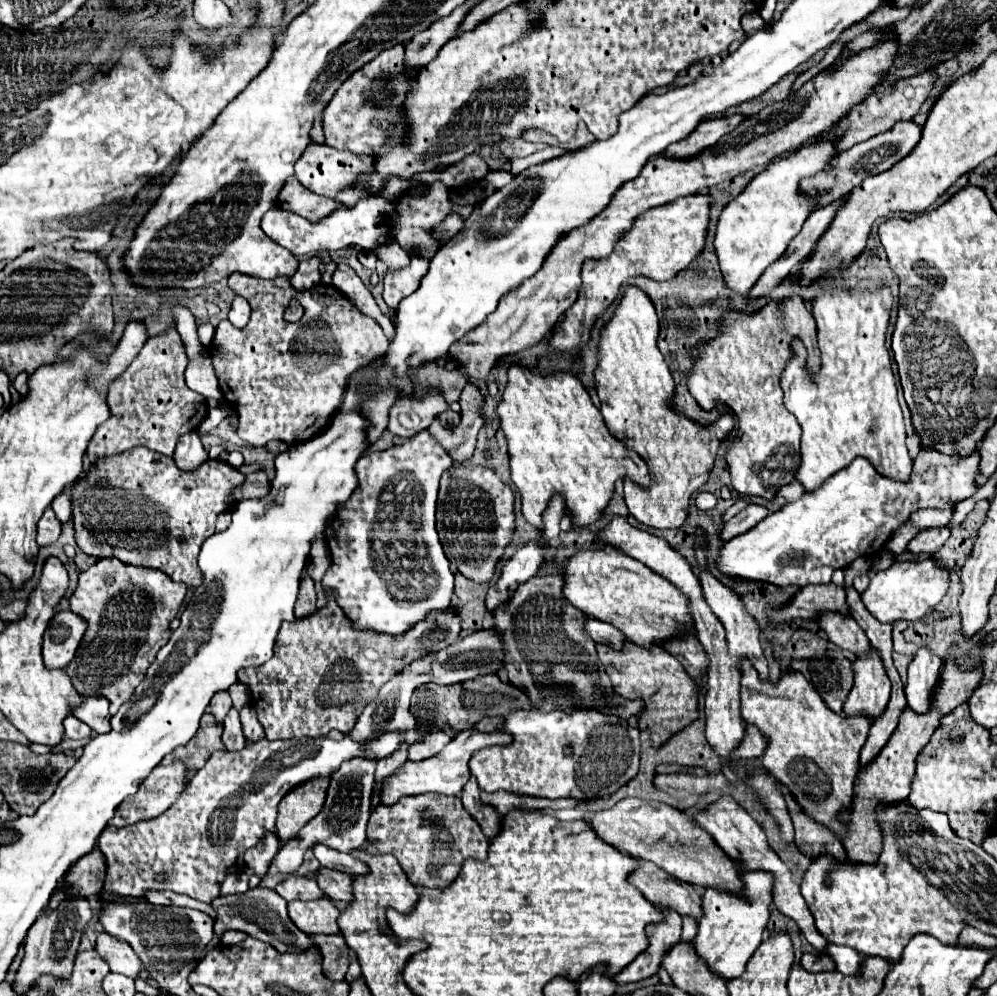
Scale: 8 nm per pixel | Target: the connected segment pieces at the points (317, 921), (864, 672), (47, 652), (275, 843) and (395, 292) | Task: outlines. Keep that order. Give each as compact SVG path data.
M326 898L310 902L288 902L288 914L292 922L306 934L338 934L340 910Z
M872 650L870 656L854 662L854 688L844 702L846 716L868 716L876 720L888 704L890 680L882 670L882 660Z
M60 610L52 616L44 632L44 666L46 668L66 668L76 654L76 648L84 636L86 622L78 620L70 610Z
M266 834L258 846L250 848L250 852L244 854L248 874L256 874L262 878L272 866L272 860L278 854L278 850L280 850L280 840L274 834Z
M414 248L410 254L410 264L404 268L388 268L384 272L384 292L382 298L390 310L398 310L402 298L410 296L418 286L422 276L428 272L428 260Z

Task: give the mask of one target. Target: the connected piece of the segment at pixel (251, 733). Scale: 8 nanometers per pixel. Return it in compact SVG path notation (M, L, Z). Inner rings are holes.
M244 706L240 710L240 720L242 720L242 728L244 728L244 736L248 742L258 742L262 740L266 734L264 734L264 728L262 724L258 722L258 718L254 716L254 710L250 706Z

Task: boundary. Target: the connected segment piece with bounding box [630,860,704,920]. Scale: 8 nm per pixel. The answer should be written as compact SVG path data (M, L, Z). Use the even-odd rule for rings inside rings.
M638 860L638 864L640 868L630 876L630 884L640 888L652 904L670 908L680 916L692 916L694 920L702 918L702 894L698 894L690 884L662 872L648 860Z

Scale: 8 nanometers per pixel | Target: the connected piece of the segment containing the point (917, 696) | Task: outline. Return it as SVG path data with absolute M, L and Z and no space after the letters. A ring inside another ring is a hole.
M920 648L908 666L908 682L904 686L908 706L916 714L930 712L932 694L940 682L942 660L930 654L930 650Z

